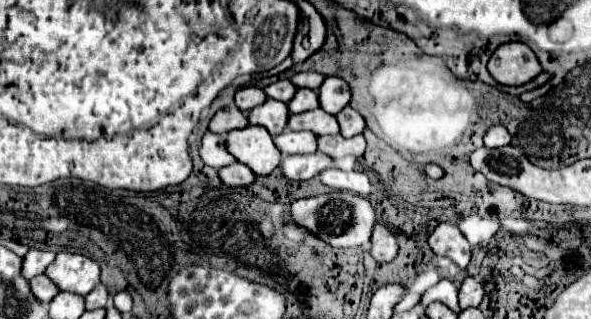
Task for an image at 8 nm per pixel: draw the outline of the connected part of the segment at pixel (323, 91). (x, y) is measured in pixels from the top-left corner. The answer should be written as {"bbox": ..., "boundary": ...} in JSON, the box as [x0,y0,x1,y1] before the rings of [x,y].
{"bbox":[318,77,352,115],"boundary":[[[326,77],[324,85],[320,85],[318,89],[318,97],[320,97],[320,107],[326,113],[336,115],[350,103],[352,91],[342,77]]]}

